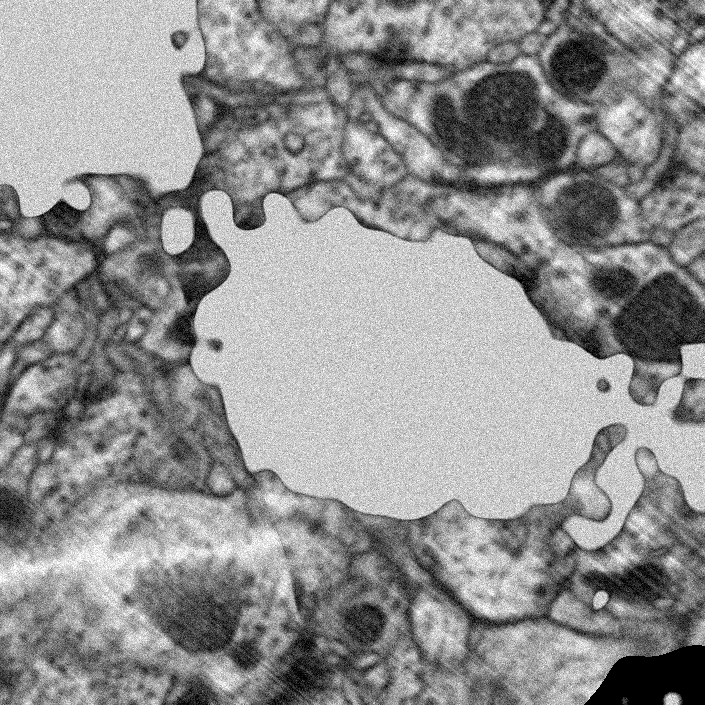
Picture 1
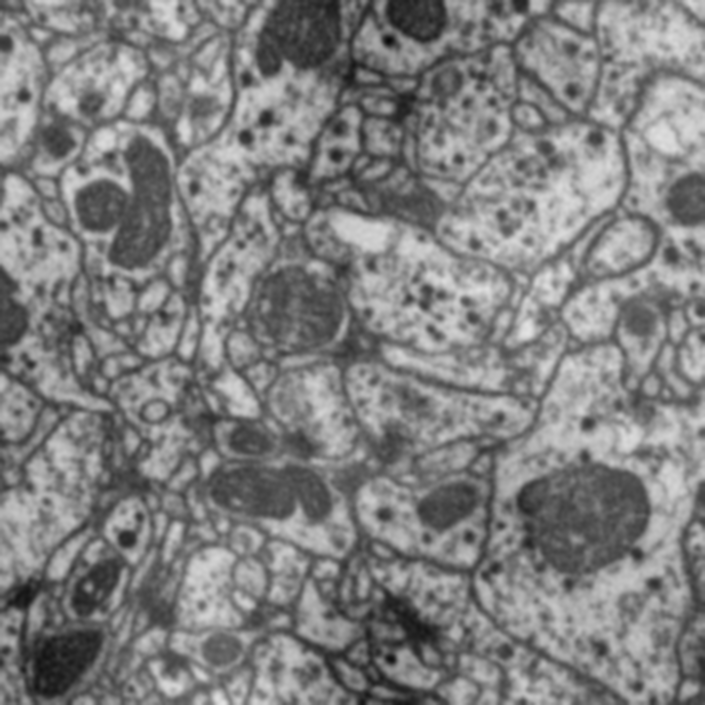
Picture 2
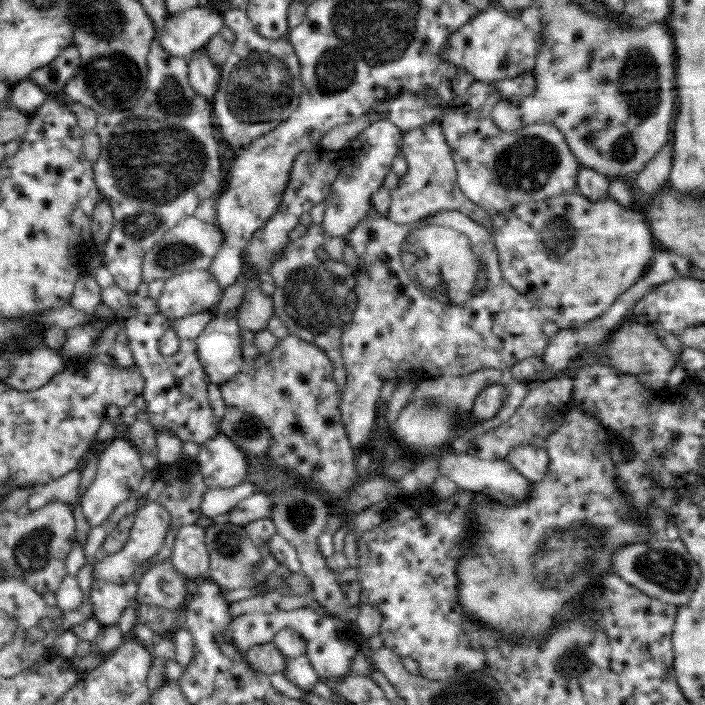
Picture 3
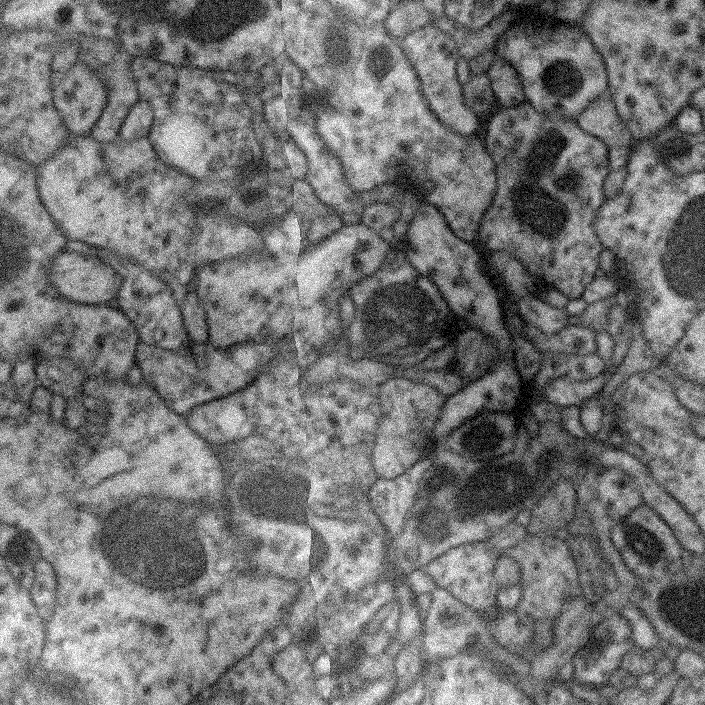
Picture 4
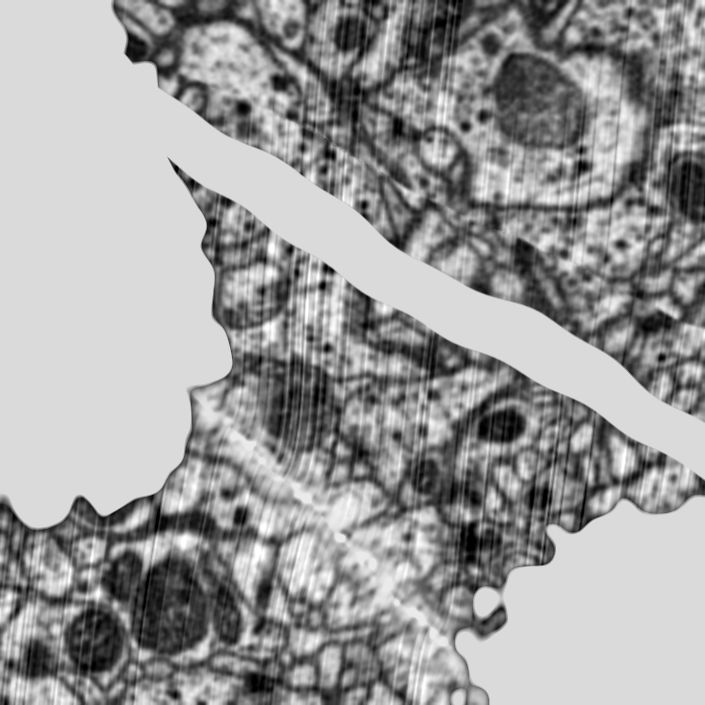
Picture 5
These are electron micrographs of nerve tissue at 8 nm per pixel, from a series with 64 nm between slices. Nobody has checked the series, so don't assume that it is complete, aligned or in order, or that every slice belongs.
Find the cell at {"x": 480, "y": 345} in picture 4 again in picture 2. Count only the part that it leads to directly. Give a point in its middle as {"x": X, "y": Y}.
{"x": 242, "y": 347}

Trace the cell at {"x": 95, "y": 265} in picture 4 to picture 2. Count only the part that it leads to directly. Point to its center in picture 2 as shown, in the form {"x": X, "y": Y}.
{"x": 628, "y": 242}

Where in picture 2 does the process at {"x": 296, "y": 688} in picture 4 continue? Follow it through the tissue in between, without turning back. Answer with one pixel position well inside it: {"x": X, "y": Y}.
{"x": 491, "y": 679}

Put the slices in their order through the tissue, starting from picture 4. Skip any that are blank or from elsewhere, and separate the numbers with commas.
4, 2, 1, 5, 3

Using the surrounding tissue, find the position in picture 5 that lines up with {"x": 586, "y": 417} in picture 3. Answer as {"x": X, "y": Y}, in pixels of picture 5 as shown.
{"x": 395, "y": 88}

